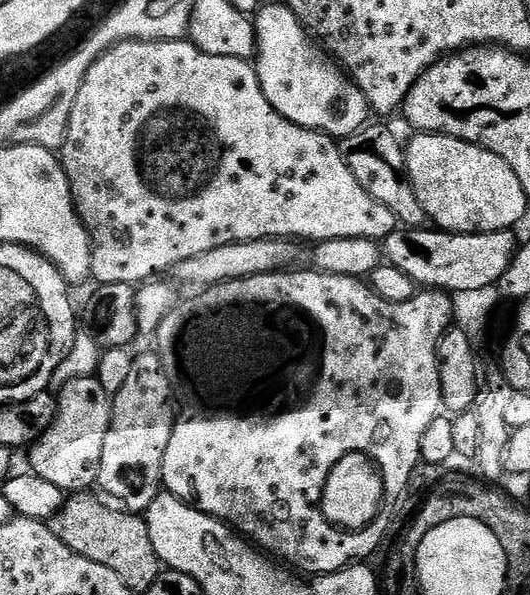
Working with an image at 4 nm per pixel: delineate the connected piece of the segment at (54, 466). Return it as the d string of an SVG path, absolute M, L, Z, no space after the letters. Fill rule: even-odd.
M92 377L78 378L64 383L65 399L59 402L57 417L45 433L28 447L29 466L32 473L55 484L66 492L85 492L97 486L97 473L103 456L103 440L107 440L113 419L113 400L108 393L96 392Z

